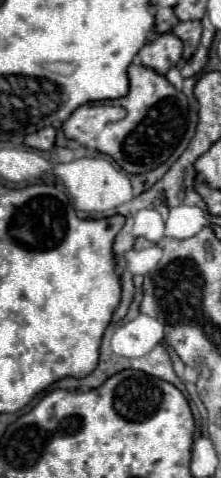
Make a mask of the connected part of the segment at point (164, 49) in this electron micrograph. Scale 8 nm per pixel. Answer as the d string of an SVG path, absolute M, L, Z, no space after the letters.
M162 34L148 42L140 52L140 64L146 68L154 68L158 74L166 74L172 66L180 64L182 58L182 40L174 34Z

